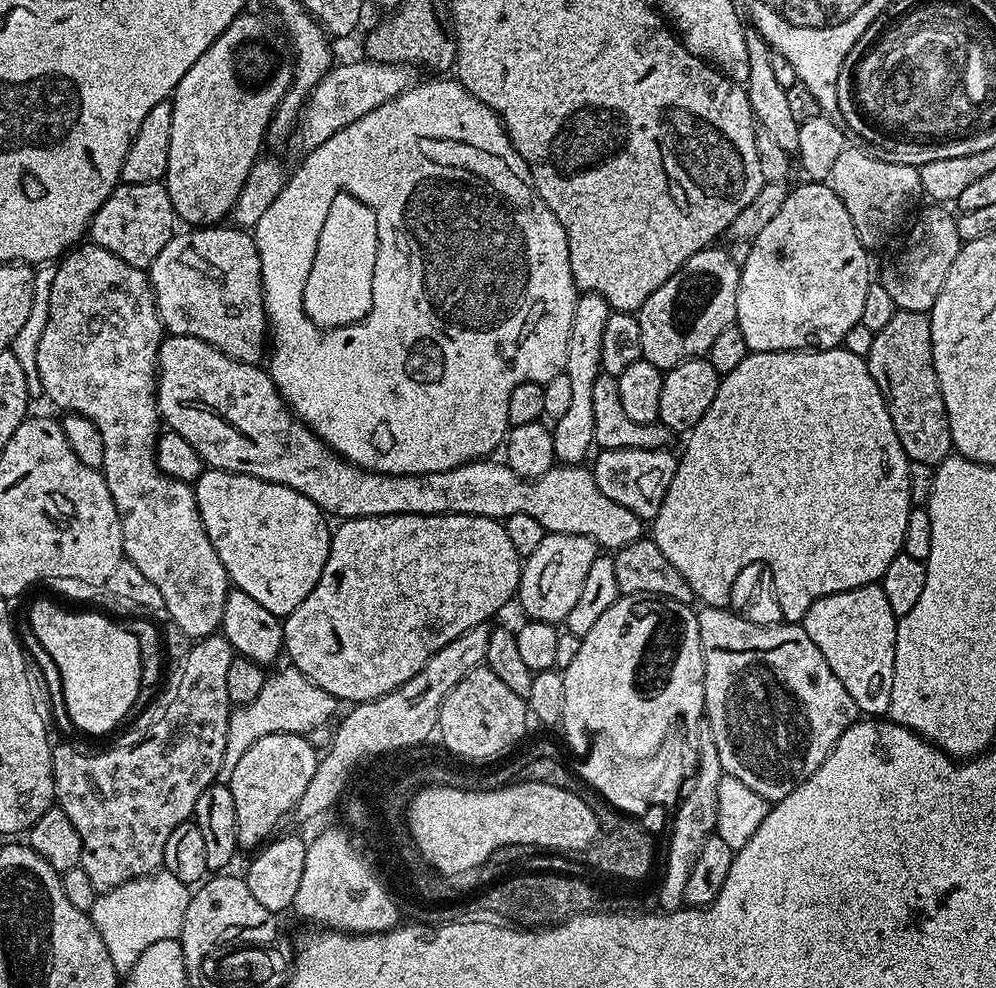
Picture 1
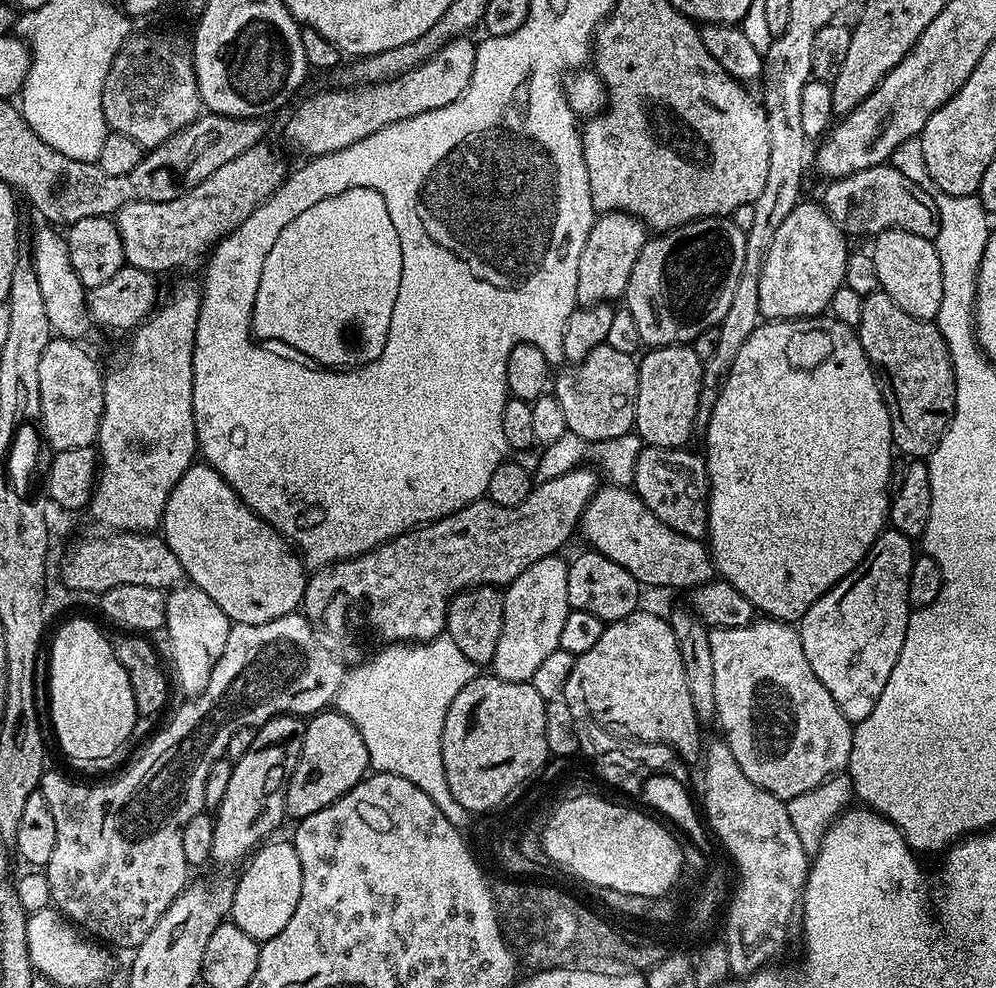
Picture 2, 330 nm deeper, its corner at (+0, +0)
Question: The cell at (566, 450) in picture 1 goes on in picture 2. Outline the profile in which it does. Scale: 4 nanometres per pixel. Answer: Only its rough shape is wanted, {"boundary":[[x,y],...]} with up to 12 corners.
{"boundary":[[597,215],[578,258],[577,305],[619,301],[649,239]]}

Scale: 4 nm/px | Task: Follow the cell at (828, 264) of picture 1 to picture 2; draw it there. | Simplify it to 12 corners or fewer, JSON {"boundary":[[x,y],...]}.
{"boundary":[[797,204],[758,278],[761,317],[828,312],[849,237]]}

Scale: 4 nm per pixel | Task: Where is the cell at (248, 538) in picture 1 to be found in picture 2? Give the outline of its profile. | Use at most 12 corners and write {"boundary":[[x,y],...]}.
{"boundary":[[211,464],[166,502],[181,573],[233,624],[301,607],[306,568]]}

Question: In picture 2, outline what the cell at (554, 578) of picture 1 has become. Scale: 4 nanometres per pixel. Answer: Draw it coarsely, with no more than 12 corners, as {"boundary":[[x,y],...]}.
{"boundary":[[569,561],[503,589],[491,675],[531,681],[560,647]]}

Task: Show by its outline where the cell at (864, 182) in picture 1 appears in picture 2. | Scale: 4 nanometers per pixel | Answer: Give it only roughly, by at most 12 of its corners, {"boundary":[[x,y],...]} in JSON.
{"boundary":[[880,232],[870,251],[881,291],[933,321],[942,300],[935,243]]}

